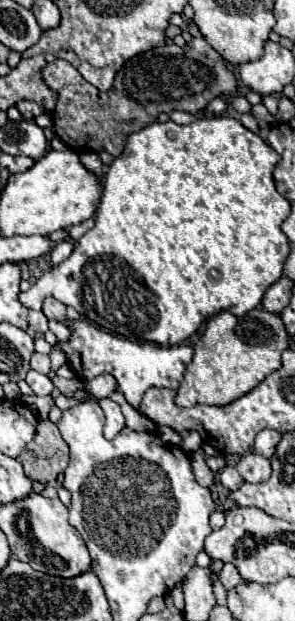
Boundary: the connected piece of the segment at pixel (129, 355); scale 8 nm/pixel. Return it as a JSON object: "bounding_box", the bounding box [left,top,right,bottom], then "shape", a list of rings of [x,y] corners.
{"bounding_box":[61,319,193,409],"shape":[[[65,319],[65,325],[71,329],[71,339],[67,343],[61,343],[69,357],[71,369],[83,377],[93,379],[101,373],[109,373],[117,379],[117,391],[125,395],[125,399],[139,409],[141,397],[149,387],[169,387],[177,389],[183,381],[183,371],[187,363],[193,357],[193,347],[187,345],[175,345],[175,347],[159,347],[153,343],[133,343],[127,339],[119,339],[109,335],[107,331],[87,323],[87,321],[69,321]]]}

